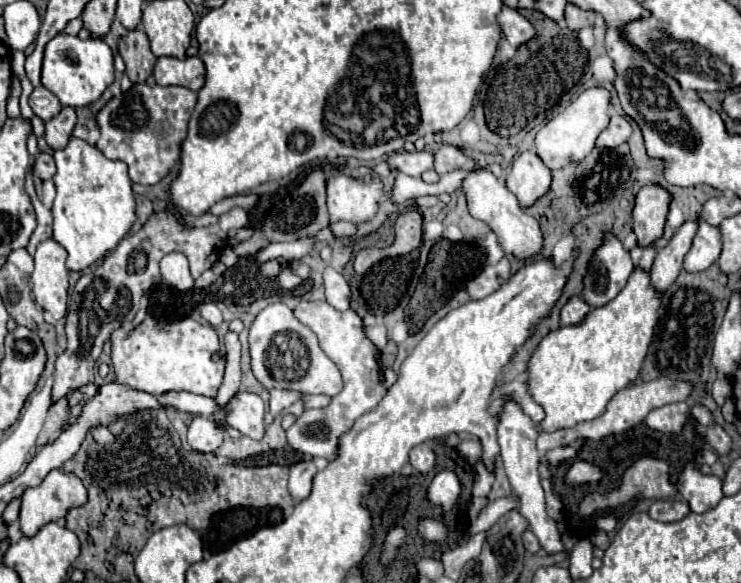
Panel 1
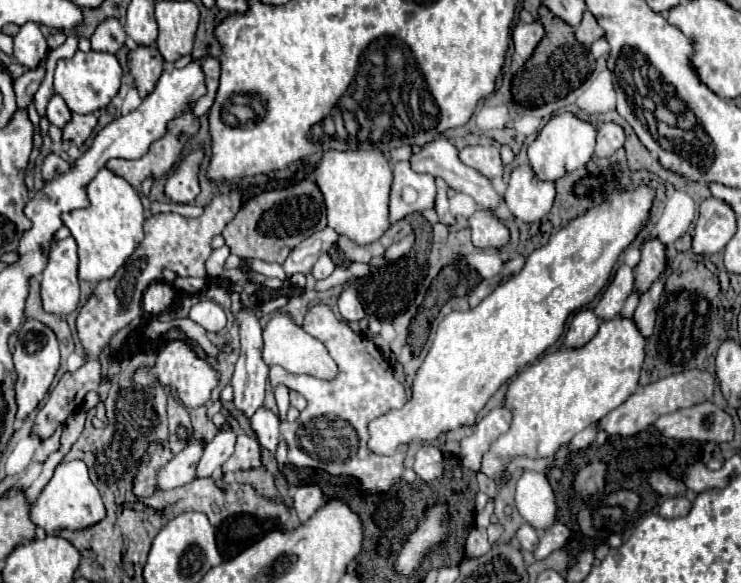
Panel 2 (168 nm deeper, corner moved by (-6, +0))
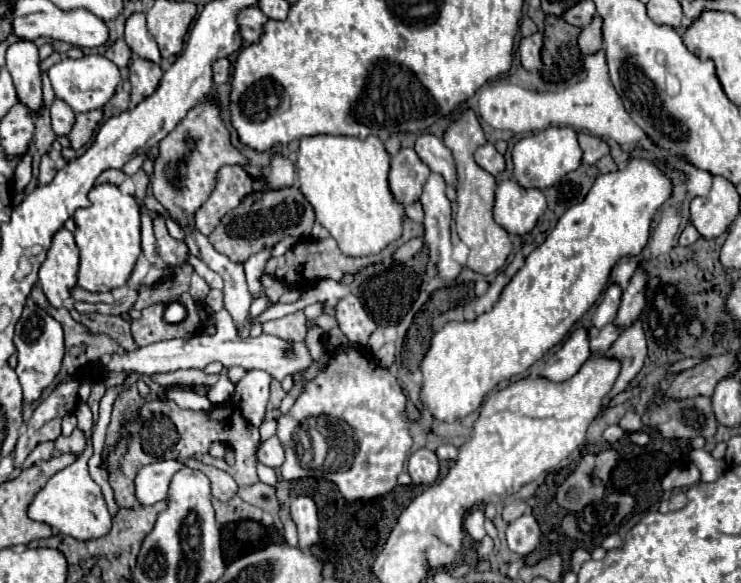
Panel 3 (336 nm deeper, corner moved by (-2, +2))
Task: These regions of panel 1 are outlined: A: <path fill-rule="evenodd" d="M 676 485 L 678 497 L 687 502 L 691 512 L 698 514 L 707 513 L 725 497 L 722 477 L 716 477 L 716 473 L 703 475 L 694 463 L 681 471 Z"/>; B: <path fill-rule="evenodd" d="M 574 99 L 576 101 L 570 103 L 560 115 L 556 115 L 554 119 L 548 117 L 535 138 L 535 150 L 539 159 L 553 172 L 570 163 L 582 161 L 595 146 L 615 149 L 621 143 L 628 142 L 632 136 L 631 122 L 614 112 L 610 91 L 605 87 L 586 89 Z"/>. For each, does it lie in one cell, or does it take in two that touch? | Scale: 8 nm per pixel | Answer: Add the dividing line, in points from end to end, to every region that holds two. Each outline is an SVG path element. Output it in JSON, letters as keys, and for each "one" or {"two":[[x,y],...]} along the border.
{"A":"one","B":{"two":[[613,111],[610,114],[608,124],[597,135],[596,145]]}}

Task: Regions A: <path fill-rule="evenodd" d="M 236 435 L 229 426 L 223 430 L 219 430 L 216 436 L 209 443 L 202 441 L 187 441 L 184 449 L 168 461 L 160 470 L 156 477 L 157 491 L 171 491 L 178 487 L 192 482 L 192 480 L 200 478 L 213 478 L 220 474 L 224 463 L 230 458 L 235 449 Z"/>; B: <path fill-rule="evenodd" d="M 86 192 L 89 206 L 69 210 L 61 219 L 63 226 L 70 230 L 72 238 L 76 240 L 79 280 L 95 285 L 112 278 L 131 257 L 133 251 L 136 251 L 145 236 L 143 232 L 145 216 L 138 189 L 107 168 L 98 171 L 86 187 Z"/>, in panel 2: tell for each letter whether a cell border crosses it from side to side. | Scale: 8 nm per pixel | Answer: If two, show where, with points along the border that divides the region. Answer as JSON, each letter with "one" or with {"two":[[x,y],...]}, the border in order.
{"A":{"two":[[204,443],[203,451],[195,467],[195,478]]},"B":"one"}

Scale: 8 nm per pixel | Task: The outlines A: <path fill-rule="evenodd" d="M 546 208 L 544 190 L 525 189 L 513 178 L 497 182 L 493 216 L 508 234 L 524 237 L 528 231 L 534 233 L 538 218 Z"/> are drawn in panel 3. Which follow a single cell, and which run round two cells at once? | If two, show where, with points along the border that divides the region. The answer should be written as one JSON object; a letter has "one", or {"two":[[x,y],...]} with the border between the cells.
{"A":"one"}

